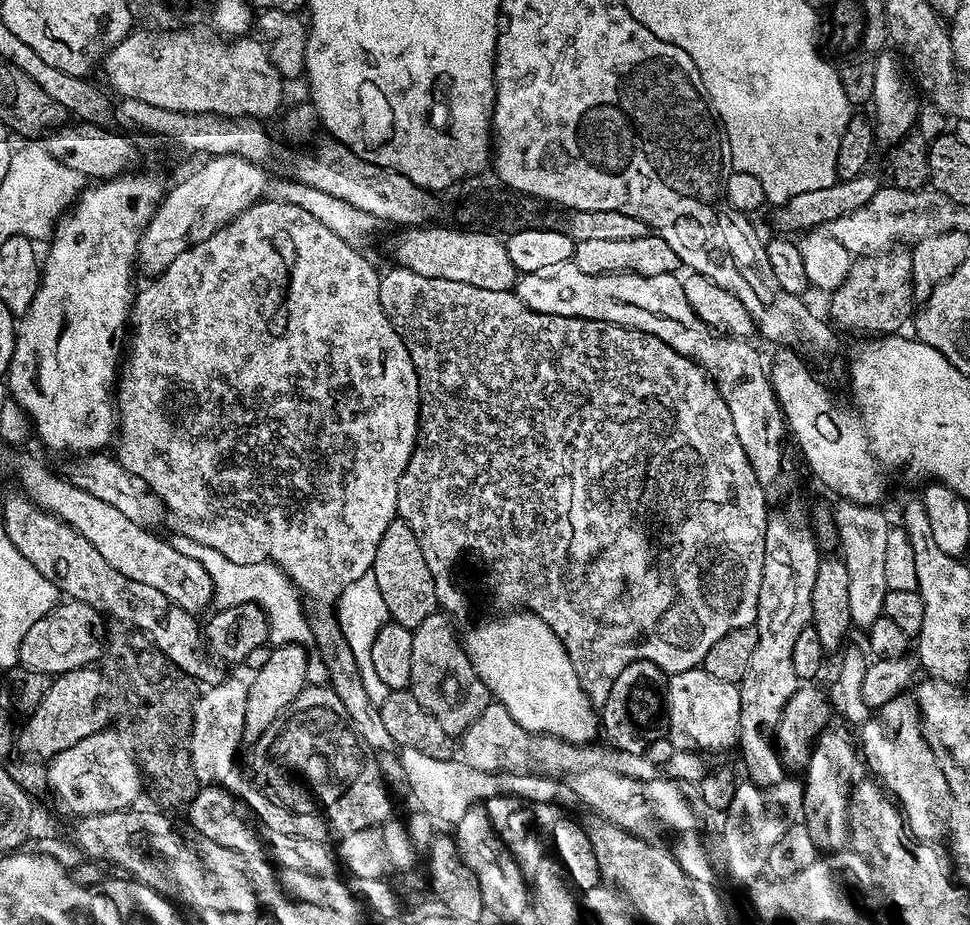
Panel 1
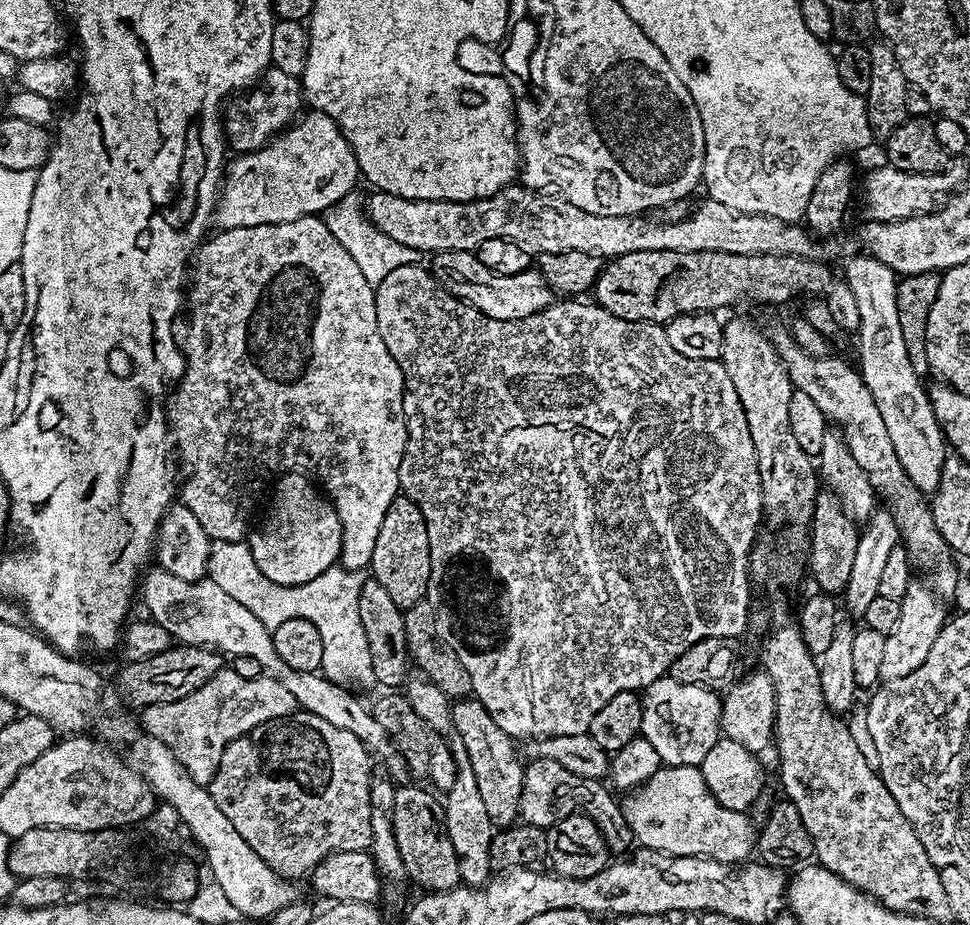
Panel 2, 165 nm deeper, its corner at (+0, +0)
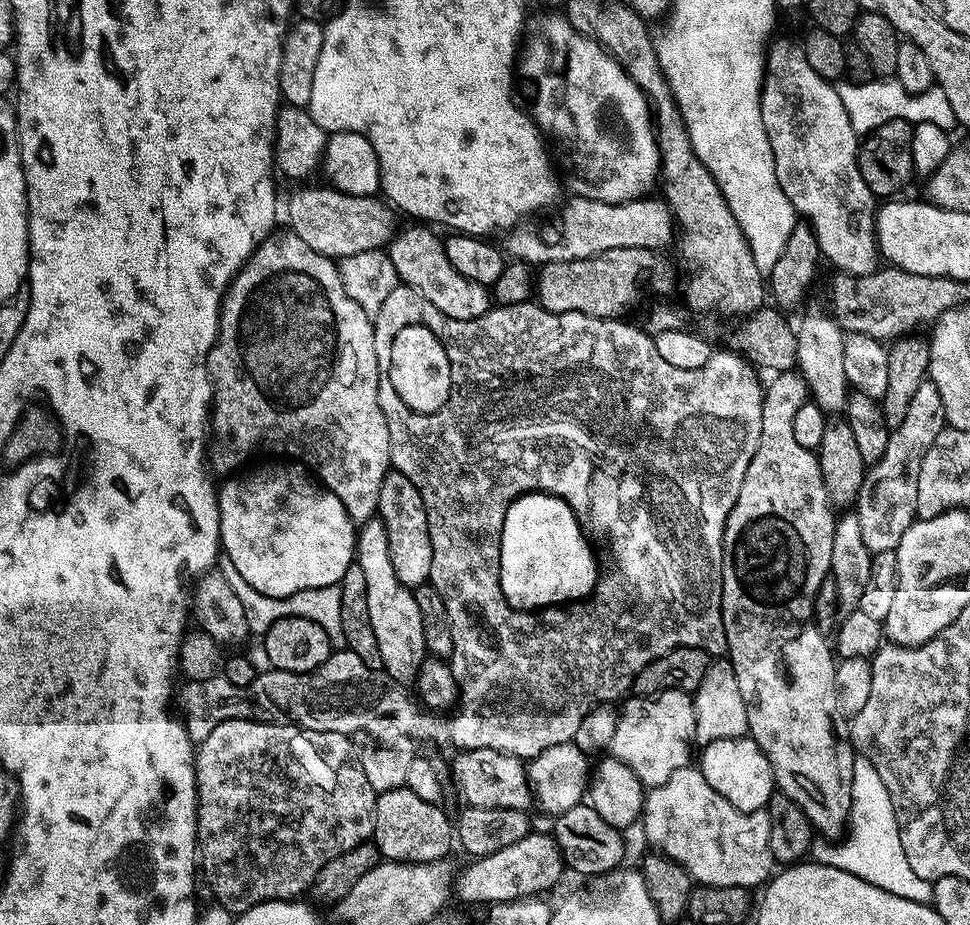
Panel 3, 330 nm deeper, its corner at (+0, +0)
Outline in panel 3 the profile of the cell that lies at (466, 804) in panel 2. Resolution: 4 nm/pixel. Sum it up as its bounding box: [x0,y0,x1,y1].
[354,516,426,681]

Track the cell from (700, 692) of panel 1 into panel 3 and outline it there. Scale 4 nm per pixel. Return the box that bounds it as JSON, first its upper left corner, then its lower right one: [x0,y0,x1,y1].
[610,688,696,788]

